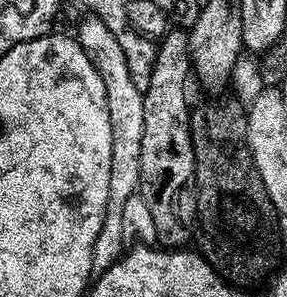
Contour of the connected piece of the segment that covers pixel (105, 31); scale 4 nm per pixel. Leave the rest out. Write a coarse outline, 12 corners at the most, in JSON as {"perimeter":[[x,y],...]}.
{"perimeter":[[86,20],[77,40],[105,85],[113,134],[109,199],[92,274],[128,240],[125,199],[139,187],[143,95],[110,26]]}

